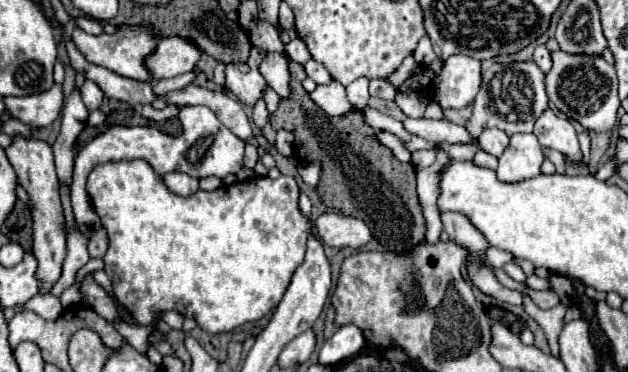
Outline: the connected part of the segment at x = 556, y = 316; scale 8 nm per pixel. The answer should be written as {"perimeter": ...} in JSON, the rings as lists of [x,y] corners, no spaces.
{"perimeter":[[[530,298],[524,300],[524,310],[540,324],[540,328],[544,330],[546,338],[548,338],[548,346],[550,346],[550,352],[554,356],[558,356],[558,336],[564,328],[564,316],[566,316],[566,306],[564,304],[558,304],[550,310],[542,310],[538,308]]]}

